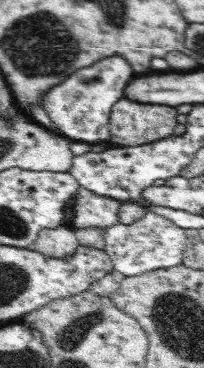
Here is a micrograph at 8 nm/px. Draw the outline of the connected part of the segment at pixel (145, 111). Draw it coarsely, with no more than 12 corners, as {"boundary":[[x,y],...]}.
{"boundary":[[119,100],[110,145],[141,147],[173,136],[177,112]]}

